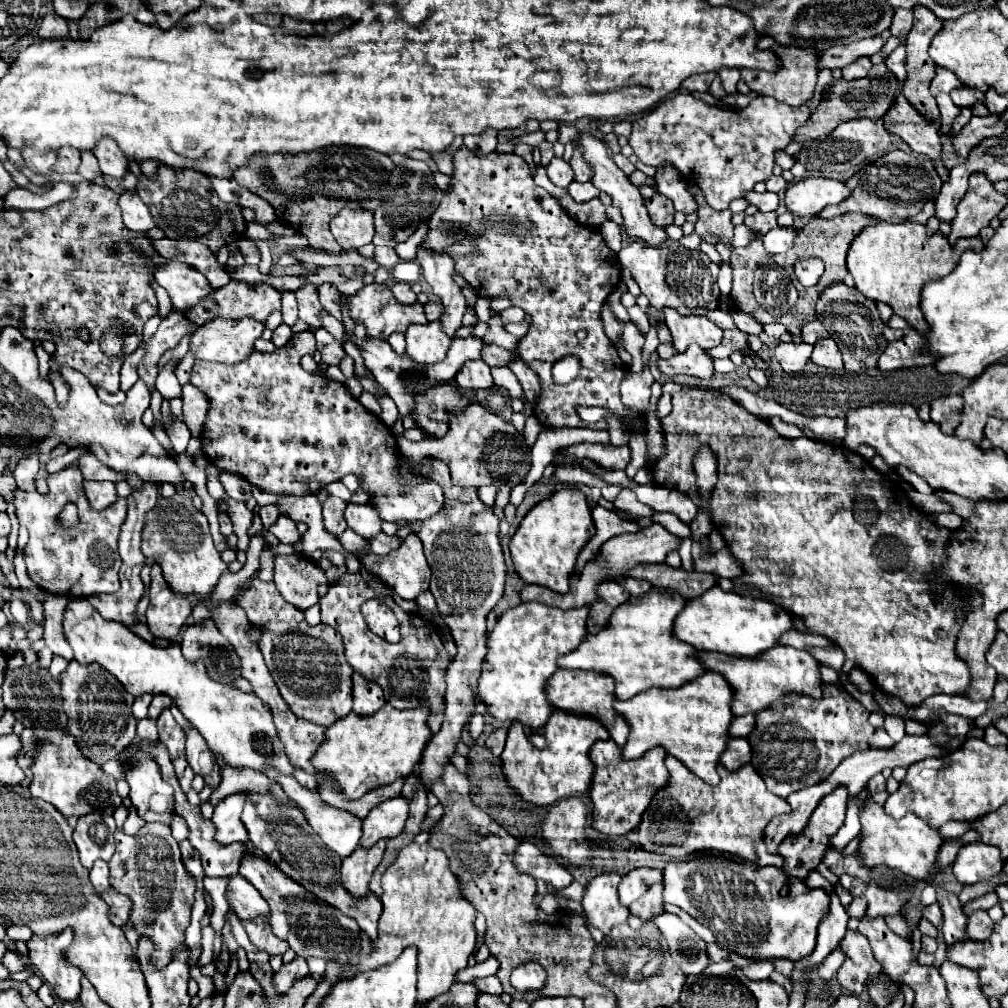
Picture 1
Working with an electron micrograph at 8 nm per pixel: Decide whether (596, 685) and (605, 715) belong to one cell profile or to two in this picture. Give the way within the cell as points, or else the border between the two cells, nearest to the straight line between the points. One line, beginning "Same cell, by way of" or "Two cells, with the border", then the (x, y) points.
Same cell, by way of (602, 695)

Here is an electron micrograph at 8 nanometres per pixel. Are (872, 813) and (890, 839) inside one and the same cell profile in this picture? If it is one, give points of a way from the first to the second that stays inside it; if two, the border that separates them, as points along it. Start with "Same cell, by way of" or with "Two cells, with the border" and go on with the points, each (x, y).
Same cell, by way of (879, 828)

